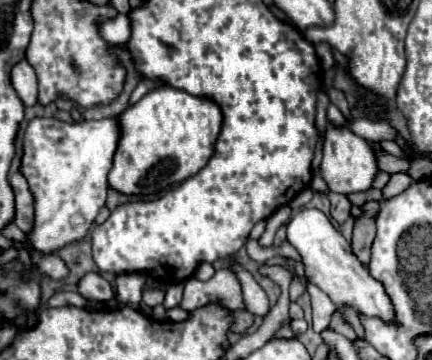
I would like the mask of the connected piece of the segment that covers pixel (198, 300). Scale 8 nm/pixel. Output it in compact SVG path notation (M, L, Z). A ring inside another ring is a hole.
M220 269L210 281L198 281L196 277L190 277L186 281L182 309L194 311L204 305L218 303L226 309L244 309L242 301L242 287L232 269Z

